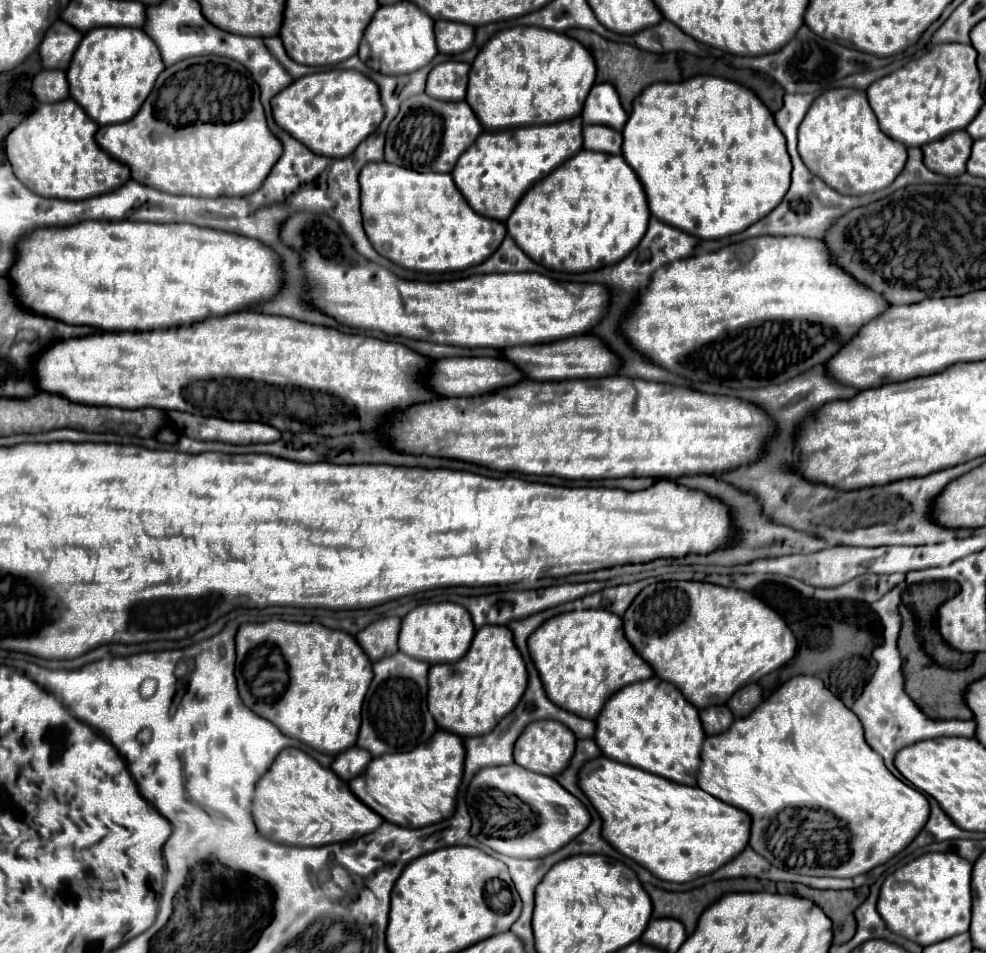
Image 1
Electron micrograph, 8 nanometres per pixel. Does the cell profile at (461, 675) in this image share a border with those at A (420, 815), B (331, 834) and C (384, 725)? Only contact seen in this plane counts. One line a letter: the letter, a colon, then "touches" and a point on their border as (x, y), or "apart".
A: touches (452, 731)
B: apart
C: touches (426, 699)

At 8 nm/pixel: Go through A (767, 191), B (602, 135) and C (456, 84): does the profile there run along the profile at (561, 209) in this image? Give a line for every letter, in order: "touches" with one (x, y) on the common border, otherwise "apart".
A: touches (639, 181)
B: touches (602, 151)
C: apart

